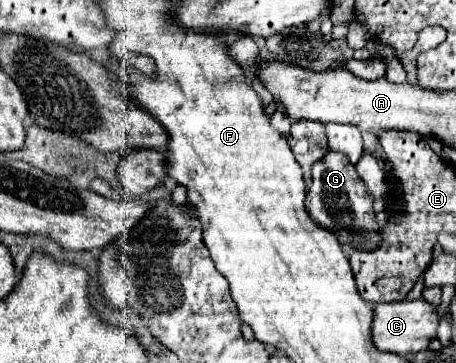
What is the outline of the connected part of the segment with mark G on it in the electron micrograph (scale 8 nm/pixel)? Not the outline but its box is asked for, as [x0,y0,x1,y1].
[306,152,382,240]

